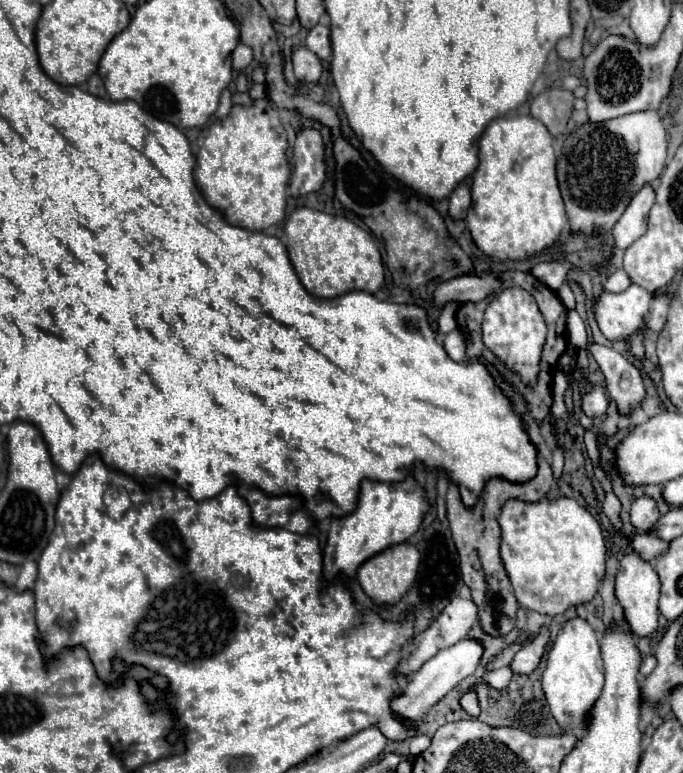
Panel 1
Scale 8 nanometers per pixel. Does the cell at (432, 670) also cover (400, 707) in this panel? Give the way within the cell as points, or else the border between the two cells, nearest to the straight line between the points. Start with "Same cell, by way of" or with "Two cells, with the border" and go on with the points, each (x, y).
Same cell, by way of (407, 700)

